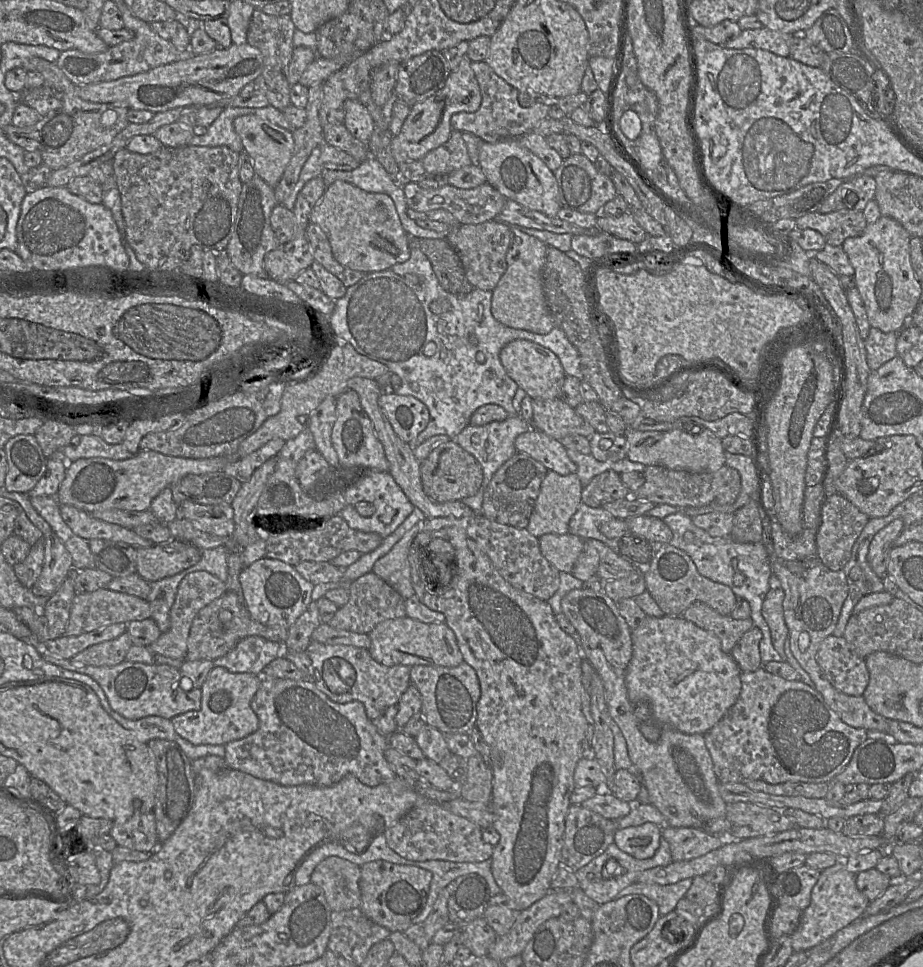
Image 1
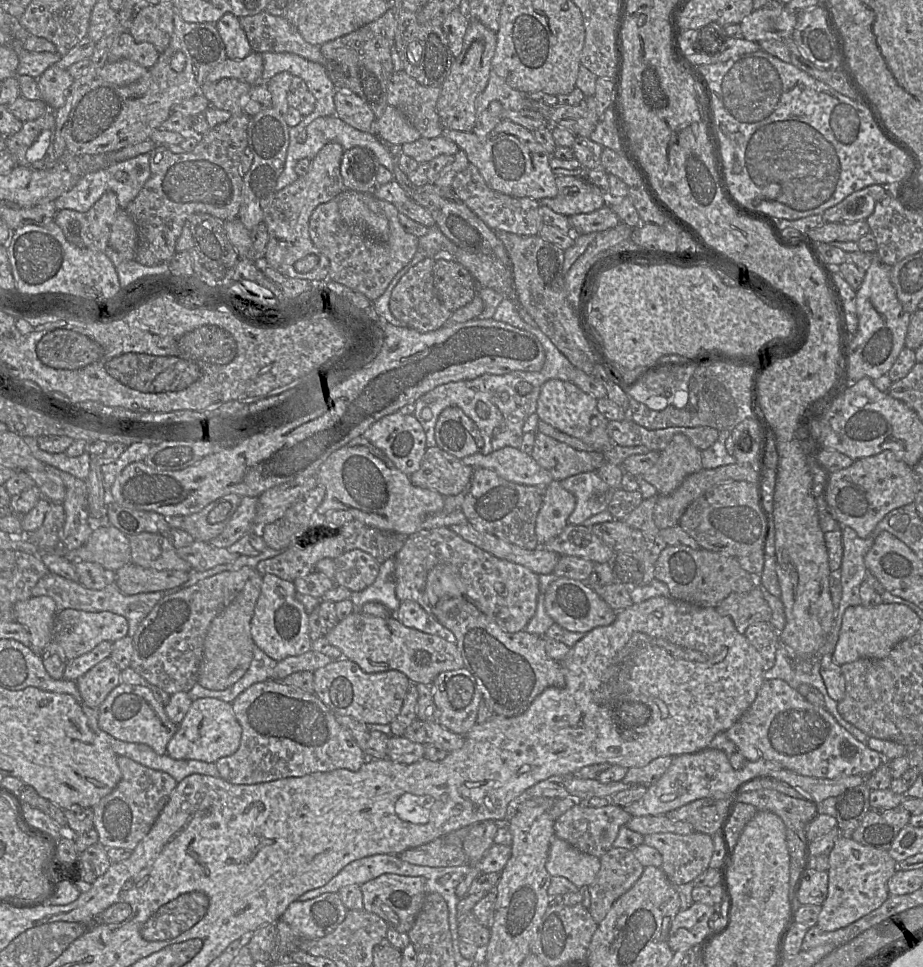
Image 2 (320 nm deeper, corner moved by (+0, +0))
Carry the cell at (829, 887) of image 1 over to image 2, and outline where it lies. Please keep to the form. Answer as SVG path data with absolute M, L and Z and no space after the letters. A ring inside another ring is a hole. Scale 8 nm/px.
M840 836L828 855L828 894L821 905L817 926L824 931L844 928L880 907L889 896L888 881L898 863L888 850L865 846L852 837Z

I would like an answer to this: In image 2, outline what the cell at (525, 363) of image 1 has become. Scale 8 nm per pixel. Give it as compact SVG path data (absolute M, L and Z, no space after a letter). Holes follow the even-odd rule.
M550 379L542 387L537 400L536 413L541 421L555 429L578 438L593 447L593 451L605 452L616 444L607 432L608 420L598 411L597 400L583 392L571 381Z

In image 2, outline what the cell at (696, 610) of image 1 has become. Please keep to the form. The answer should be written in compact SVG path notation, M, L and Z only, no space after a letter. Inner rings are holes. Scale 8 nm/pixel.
M759 585L746 593L730 594L715 609L720 615L729 617L740 634L745 634L747 628L753 624L770 623L772 618L771 608Z

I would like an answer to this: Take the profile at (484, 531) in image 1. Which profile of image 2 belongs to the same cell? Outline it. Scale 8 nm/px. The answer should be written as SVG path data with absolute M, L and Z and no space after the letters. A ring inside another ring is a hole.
M437 527L421 529L408 536L402 549L395 555L395 592L399 601L415 601L429 614L432 614L433 610L433 606L428 602L431 592L439 597L437 603L440 600L465 597L503 630L516 633L525 629L536 612L540 581L539 575L527 567L495 557L464 540L449 527Z

